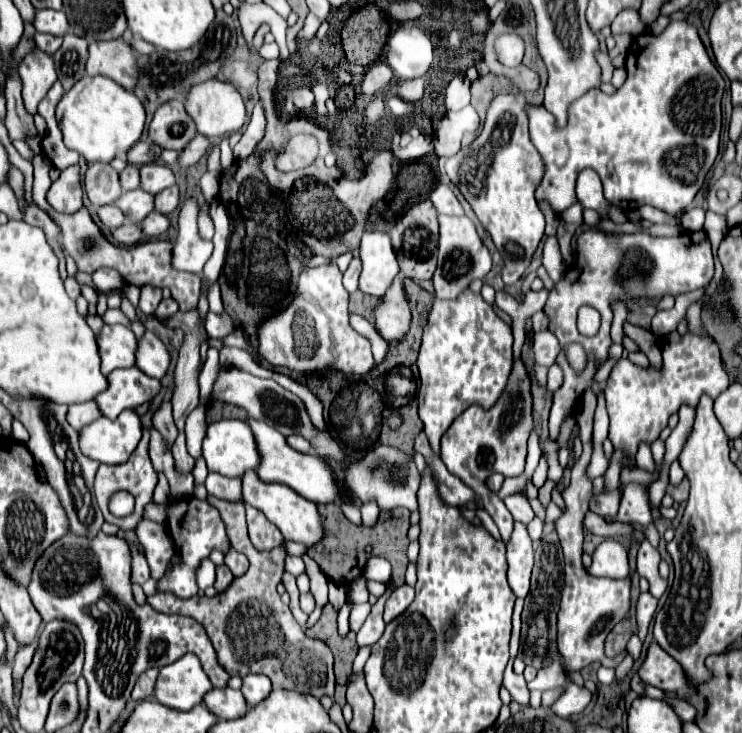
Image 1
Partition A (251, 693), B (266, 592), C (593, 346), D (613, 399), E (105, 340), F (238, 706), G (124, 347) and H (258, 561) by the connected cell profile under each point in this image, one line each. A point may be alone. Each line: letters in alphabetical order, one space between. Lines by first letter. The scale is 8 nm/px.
A
B H
C
D
E G
F

